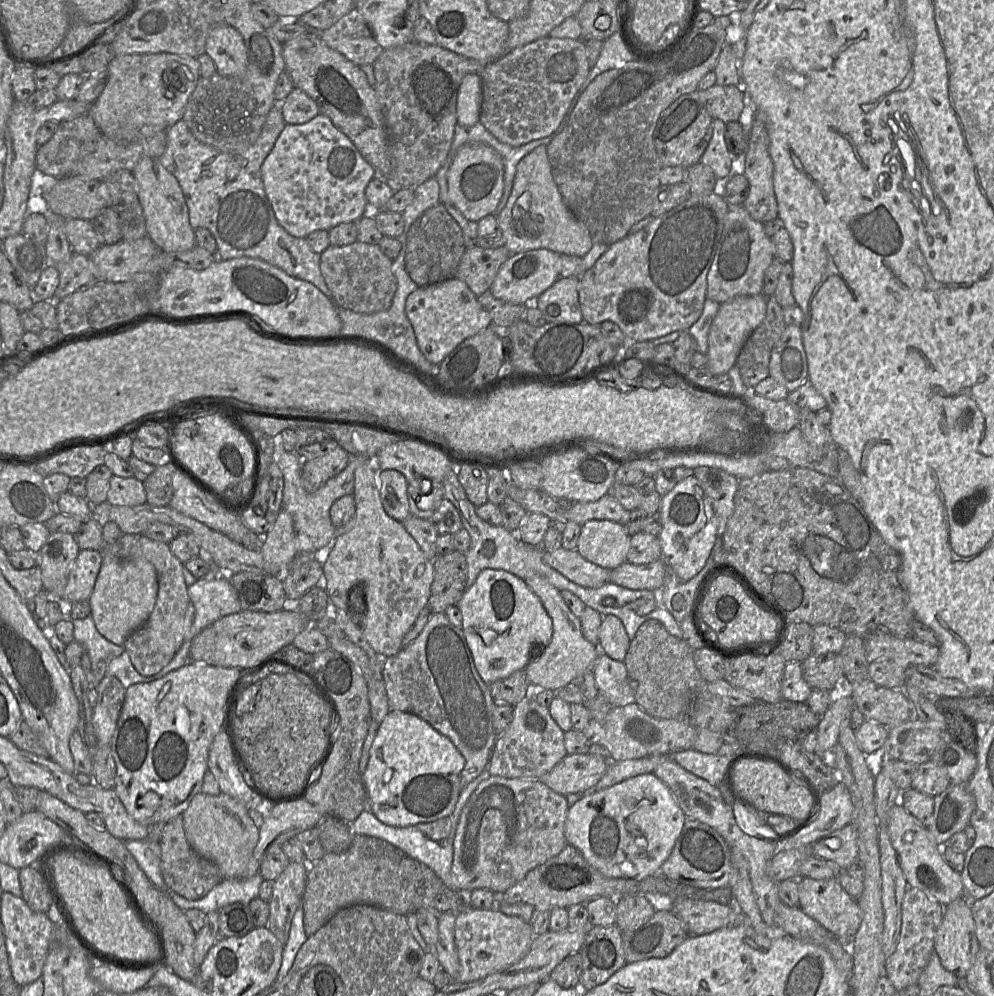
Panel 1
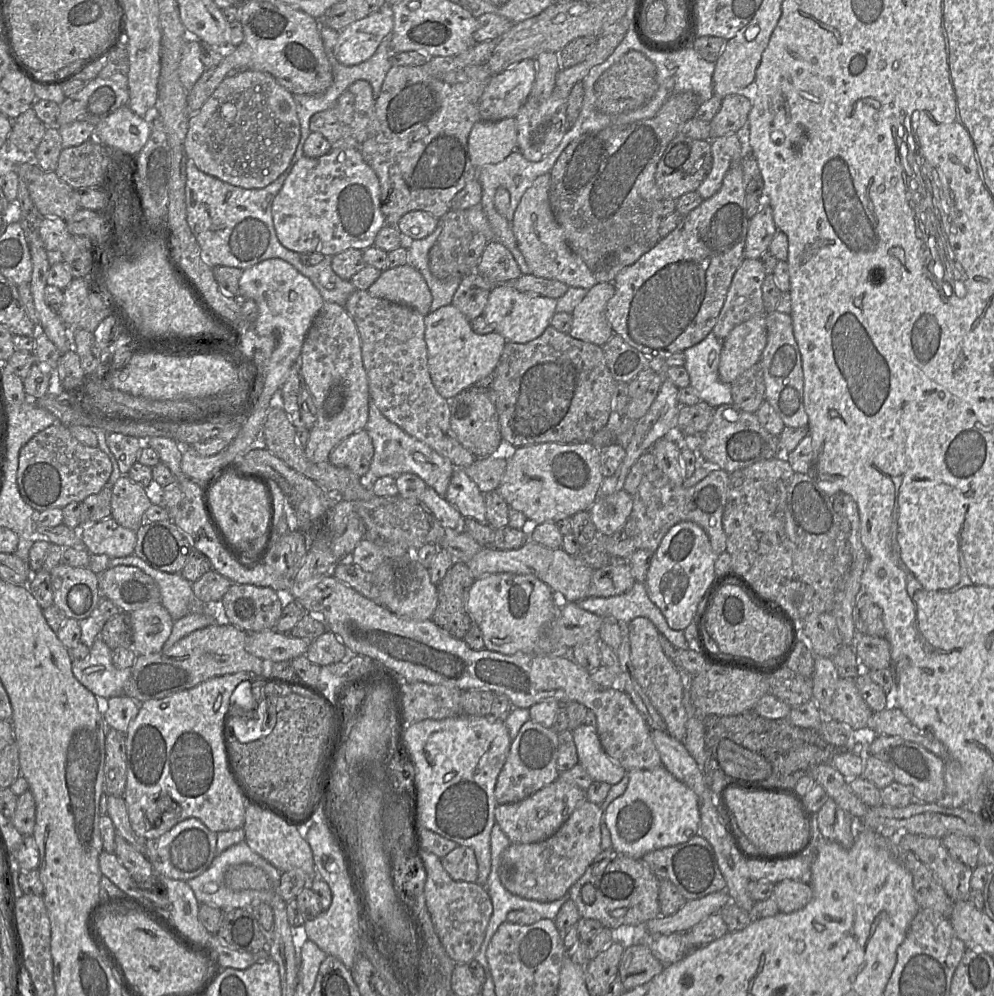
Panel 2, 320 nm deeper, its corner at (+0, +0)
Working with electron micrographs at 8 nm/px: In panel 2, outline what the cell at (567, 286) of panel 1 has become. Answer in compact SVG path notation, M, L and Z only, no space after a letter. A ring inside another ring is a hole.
M597 283L588 290L583 300L572 311L570 336L603 346L614 334L606 318L606 306L613 297L613 283Z

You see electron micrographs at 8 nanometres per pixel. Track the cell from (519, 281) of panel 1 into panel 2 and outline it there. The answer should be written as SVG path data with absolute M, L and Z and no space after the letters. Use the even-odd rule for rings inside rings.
M499 284L491 291L482 315L507 342L527 343L538 338L550 326L556 304L556 299L522 293L509 285Z

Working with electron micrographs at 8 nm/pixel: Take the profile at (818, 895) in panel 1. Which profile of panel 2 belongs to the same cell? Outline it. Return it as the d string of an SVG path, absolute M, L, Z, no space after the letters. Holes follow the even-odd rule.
M783 880L775 884L771 895L778 904L779 911L791 913L805 907L813 897L813 890L810 884Z

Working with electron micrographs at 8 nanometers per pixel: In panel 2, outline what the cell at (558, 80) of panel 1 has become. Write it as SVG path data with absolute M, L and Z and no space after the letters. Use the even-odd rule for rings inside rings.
M557 92L544 102L527 102L515 116L517 125L517 150L529 161L538 162L551 153L561 142L568 130L566 116L567 102L570 93Z

